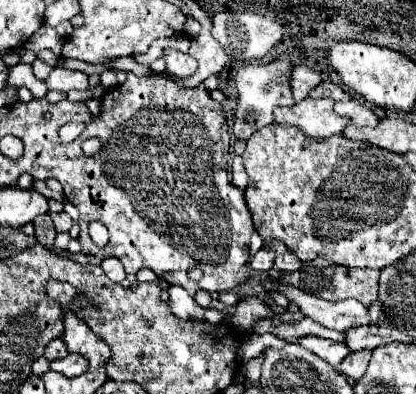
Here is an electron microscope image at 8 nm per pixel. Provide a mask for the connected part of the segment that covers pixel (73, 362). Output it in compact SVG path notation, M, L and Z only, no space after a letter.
M69 353L63 359L51 361L49 369L57 371L57 373L61 373L65 377L77 377L77 375L81 375L81 373L87 371L87 361L81 355L77 355L77 353Z

